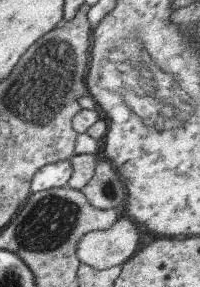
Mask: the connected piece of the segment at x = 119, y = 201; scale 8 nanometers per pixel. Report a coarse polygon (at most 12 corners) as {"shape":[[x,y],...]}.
{"shape":[[109,160],[81,191],[94,208],[125,208],[127,190]]}

